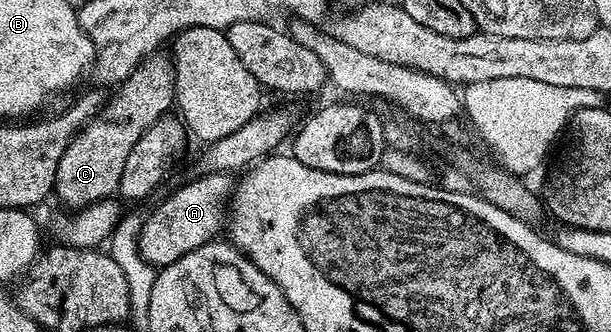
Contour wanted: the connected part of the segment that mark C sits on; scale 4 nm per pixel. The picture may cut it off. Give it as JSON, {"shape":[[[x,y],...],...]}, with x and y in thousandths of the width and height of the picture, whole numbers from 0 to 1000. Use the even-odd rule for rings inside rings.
{"shape":[[[265,157],[234,178],[226,202],[200,247],[187,283],[172,298],[157,352],[147,358],[111,434],[92,506],[87,581],[115,639],[137,630],[152,608],[178,599],[193,584],[196,527],[203,521],[203,482],[229,410],[255,361],[280,340],[285,304],[285,193]]]}

